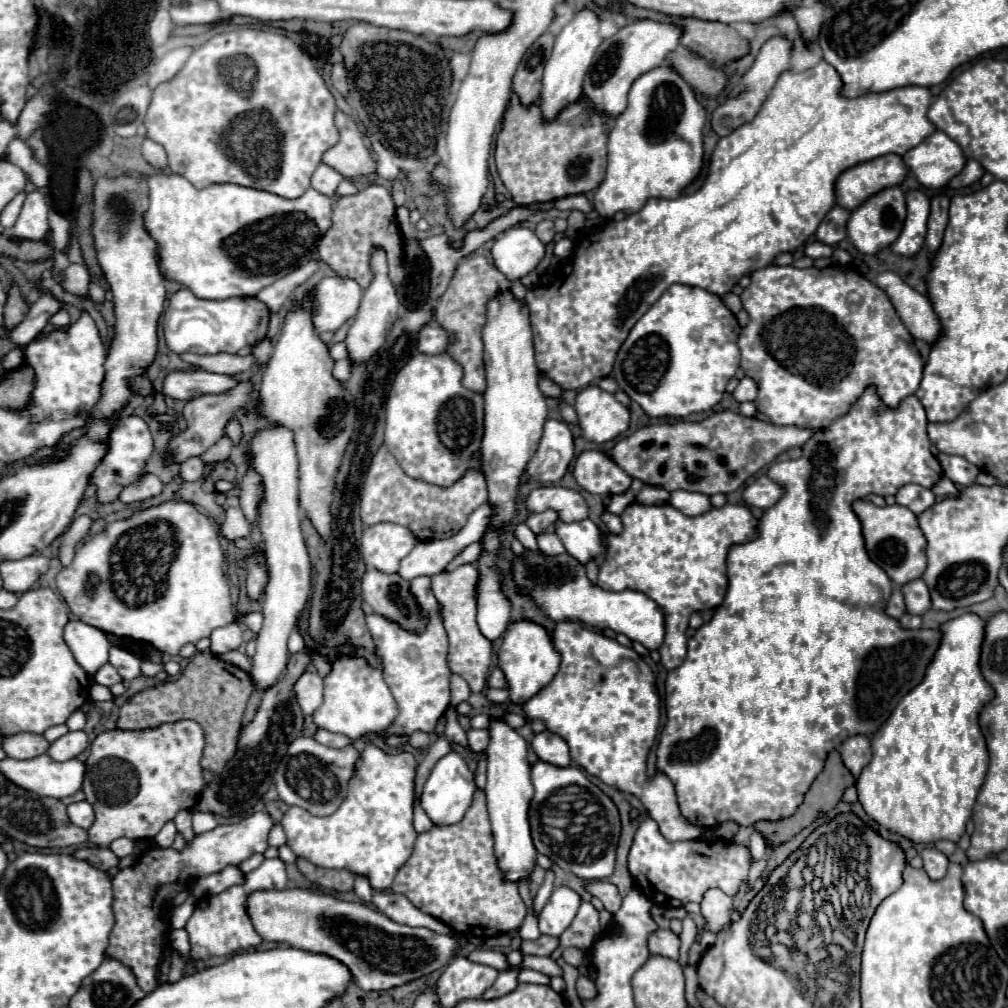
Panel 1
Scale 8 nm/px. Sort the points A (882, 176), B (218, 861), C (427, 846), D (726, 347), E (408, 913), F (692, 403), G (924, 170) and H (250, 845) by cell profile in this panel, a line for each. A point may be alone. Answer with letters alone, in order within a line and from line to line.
A
B H
C
D F
E
G

